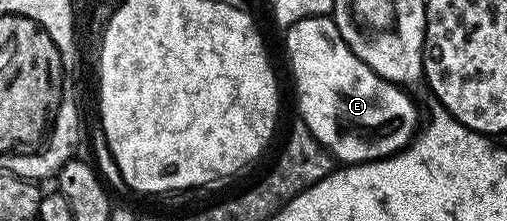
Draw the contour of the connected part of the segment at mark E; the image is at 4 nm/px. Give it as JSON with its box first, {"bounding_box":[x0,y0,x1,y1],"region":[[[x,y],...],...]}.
{"bounding_box":[285,16,419,166],"region":[[[309,16],[285,32],[301,123],[335,161],[349,166],[384,160],[414,139],[419,109],[416,104],[414,109],[409,91],[377,76],[344,42],[330,16]]]}

